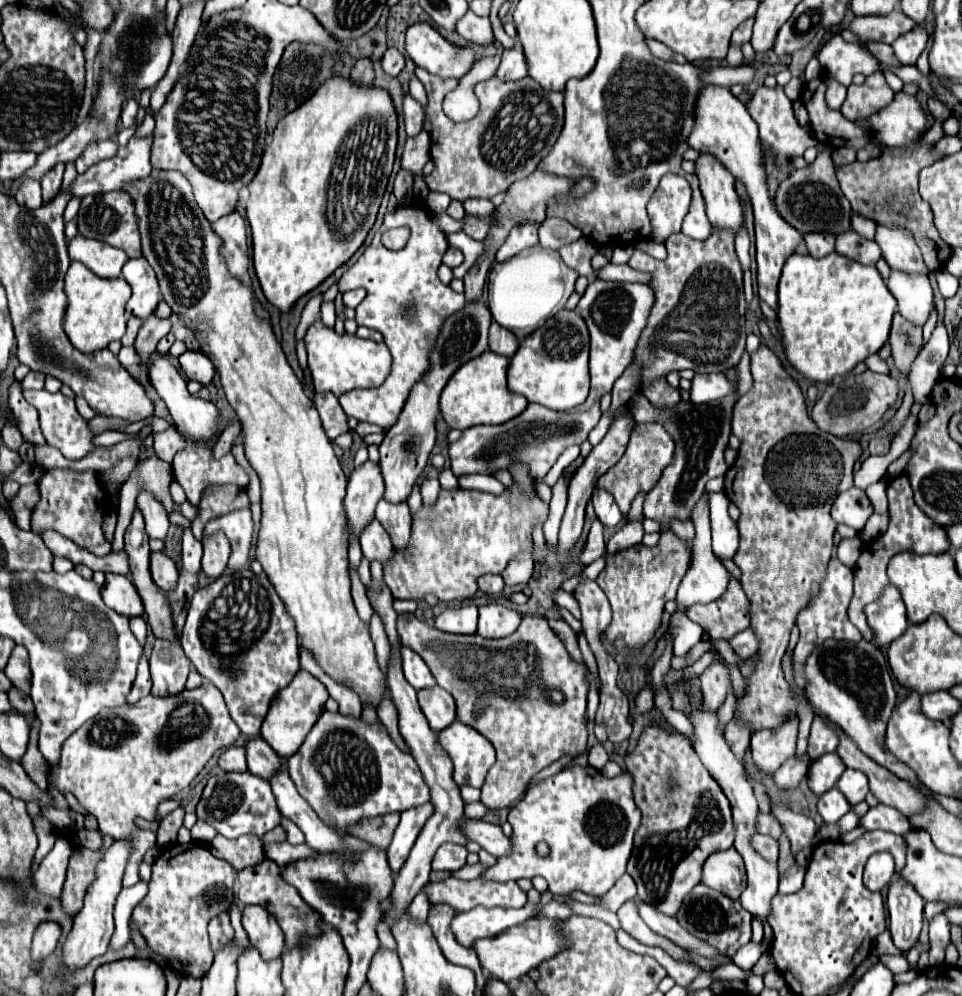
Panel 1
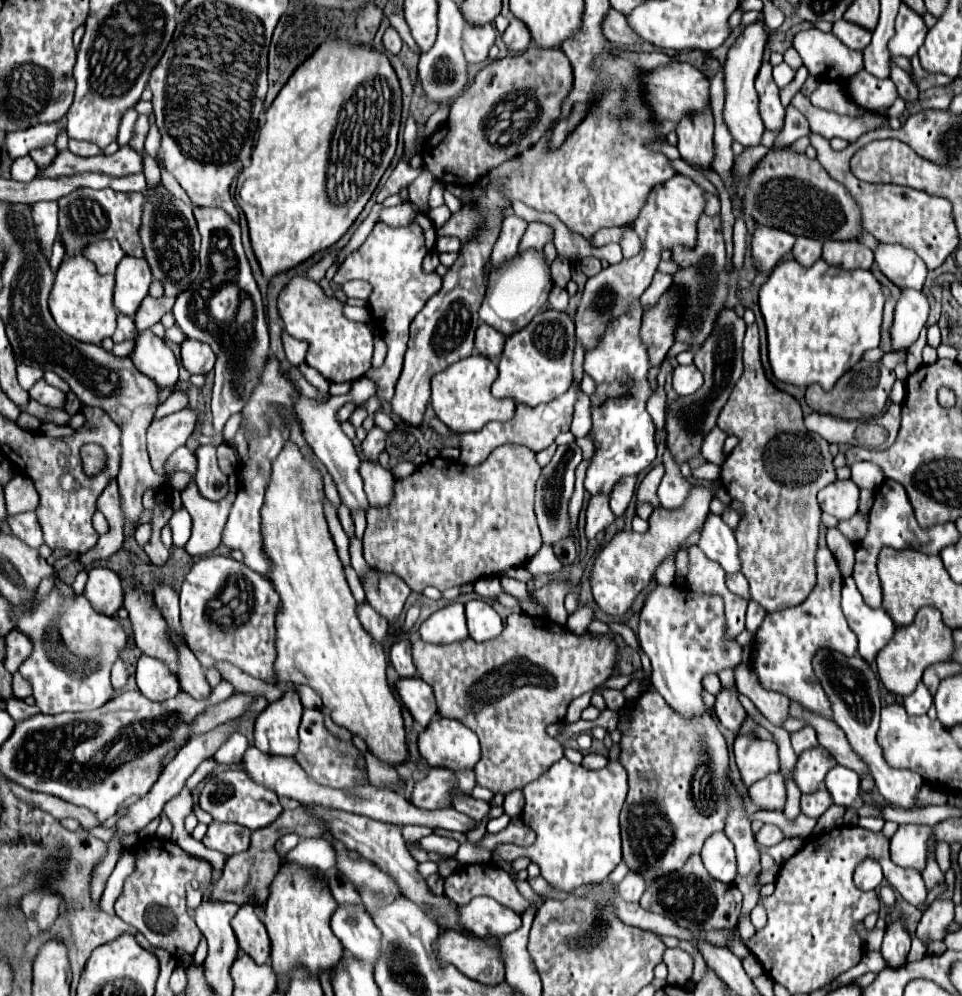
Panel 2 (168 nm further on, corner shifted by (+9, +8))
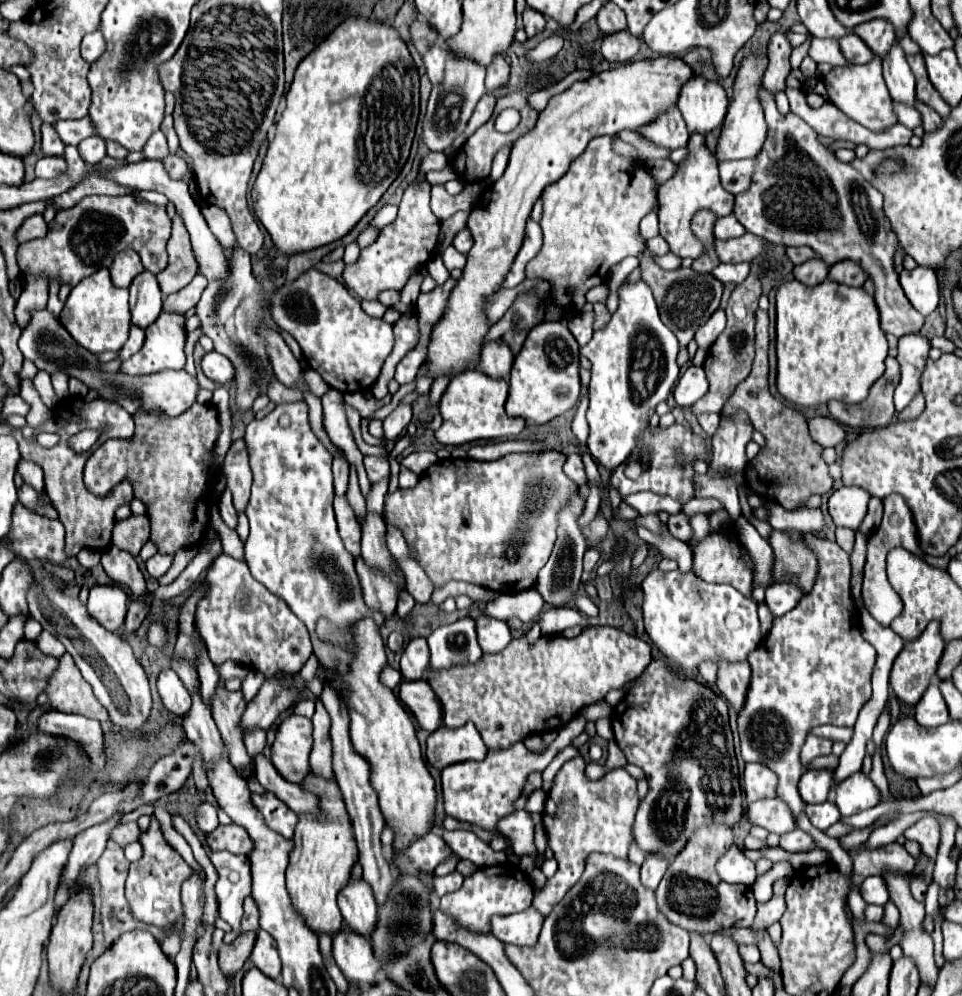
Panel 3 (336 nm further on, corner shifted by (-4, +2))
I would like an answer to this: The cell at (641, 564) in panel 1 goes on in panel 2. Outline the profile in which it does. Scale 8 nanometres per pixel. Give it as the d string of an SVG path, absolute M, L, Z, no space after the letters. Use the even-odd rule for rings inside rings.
M694 484L690 488L690 498L686 498L686 504L674 508L674 510L664 510L656 508L650 516L650 528L646 534L636 534L636 532L618 532L598 554L592 570L592 594L596 604L600 606L602 612L606 614L624 614L634 598L652 582L654 570L660 566L660 562L678 546L682 544L696 528L702 526L706 520L706 514L710 512L710 500L714 498L714 488Z

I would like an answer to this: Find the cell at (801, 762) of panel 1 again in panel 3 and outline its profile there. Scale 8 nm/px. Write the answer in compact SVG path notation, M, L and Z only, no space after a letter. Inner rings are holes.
M779 796L763 798L749 804L747 816L755 826L763 826L765 830L775 834L785 834L795 828L795 818L787 802L783 802Z

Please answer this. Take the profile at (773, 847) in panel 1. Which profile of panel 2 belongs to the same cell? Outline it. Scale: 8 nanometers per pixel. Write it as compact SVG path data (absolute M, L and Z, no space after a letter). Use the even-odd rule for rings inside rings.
M764 824L762 830L756 834L756 840L762 846L774 846L774 844L784 840L784 832L778 826L774 826L774 824Z

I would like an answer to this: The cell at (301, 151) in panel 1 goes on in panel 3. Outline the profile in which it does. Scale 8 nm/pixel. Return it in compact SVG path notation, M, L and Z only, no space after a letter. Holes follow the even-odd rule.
M355 18L355 20L343 22L343 26L337 28L337 32L331 34L331 38L327 38L323 44L319 44L319 48L313 54L303 58L303 62L299 64L299 68L295 72L295 80L293 80L285 100L287 102L285 102L283 116L277 122L275 138L267 148L267 154L263 158L263 168L255 180L253 190L255 190L255 216L269 232L277 250L281 250L285 256L293 256L293 254L311 252L315 248L327 246L329 242L341 240L347 232L351 232L355 228L355 224L367 214L367 210L371 210L381 200L385 190L399 176L401 168L405 166L405 162L409 158L409 150L411 150L411 142L413 142L415 126L417 126L417 116L419 116L419 74L417 74L417 68L413 64L413 58L405 46L405 42L399 38L399 34L391 26L375 24L365 18Z

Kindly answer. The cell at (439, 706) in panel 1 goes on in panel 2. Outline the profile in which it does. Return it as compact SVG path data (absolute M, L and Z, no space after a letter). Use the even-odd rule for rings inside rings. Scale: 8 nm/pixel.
M414 676L414 678L400 678L396 690L406 710L410 710L412 718L418 720L422 726L428 726L428 722L438 712L432 688L422 678Z

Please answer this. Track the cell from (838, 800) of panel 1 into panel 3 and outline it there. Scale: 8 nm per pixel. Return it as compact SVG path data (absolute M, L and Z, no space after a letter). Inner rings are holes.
M829 800L821 802L821 804L807 804L805 812L807 812L811 824L819 830L827 830L835 822L839 822L839 818L841 818L839 808L835 806L835 802L829 802Z

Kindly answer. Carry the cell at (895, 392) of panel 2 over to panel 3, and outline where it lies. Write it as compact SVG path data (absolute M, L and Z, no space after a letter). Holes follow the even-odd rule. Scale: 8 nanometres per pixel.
M905 334L899 338L897 360L901 364L901 382L895 388L895 408L901 412L919 390L919 374L929 356L929 340L921 334Z

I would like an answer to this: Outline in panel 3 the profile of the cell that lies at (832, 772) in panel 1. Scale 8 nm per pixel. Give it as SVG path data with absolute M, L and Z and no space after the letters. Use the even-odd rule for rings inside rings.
M805 770L799 780L799 794L807 804L819 804L827 800L829 790L835 786L835 770Z

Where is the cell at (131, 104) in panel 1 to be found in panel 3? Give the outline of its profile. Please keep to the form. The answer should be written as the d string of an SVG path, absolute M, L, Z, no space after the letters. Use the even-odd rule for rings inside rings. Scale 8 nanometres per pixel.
M157 130L149 136L147 144L143 146L143 154L145 154L145 158L155 158L155 160L163 160L169 154L167 140L165 140L165 134L161 130Z

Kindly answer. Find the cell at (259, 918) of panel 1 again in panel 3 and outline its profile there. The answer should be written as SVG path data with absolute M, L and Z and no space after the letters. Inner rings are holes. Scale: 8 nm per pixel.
M257 930L257 940L255 940L255 948L251 952L251 960L269 978L273 978L273 980L279 978L281 960L277 954L277 948L275 948L275 940L271 940L271 936L265 930Z

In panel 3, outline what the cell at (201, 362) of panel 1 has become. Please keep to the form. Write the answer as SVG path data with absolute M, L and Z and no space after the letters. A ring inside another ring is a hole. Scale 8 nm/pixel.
M217 352L205 354L203 360L201 360L201 368L203 368L203 374L205 374L209 380L217 382L217 384L227 384L227 382L231 380L233 372L235 372L235 370L231 368L231 362L229 362L225 356L217 354Z

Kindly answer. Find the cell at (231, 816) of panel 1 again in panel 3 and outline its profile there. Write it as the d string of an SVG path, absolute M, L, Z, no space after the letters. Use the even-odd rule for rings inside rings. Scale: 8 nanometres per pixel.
M253 792L251 802L257 808L257 812L263 814L265 824L271 830L275 830L277 834L281 834L285 838L293 838L299 816L295 816L295 812L291 812L287 808L287 804L283 804L273 792L265 792L265 794L255 794Z

